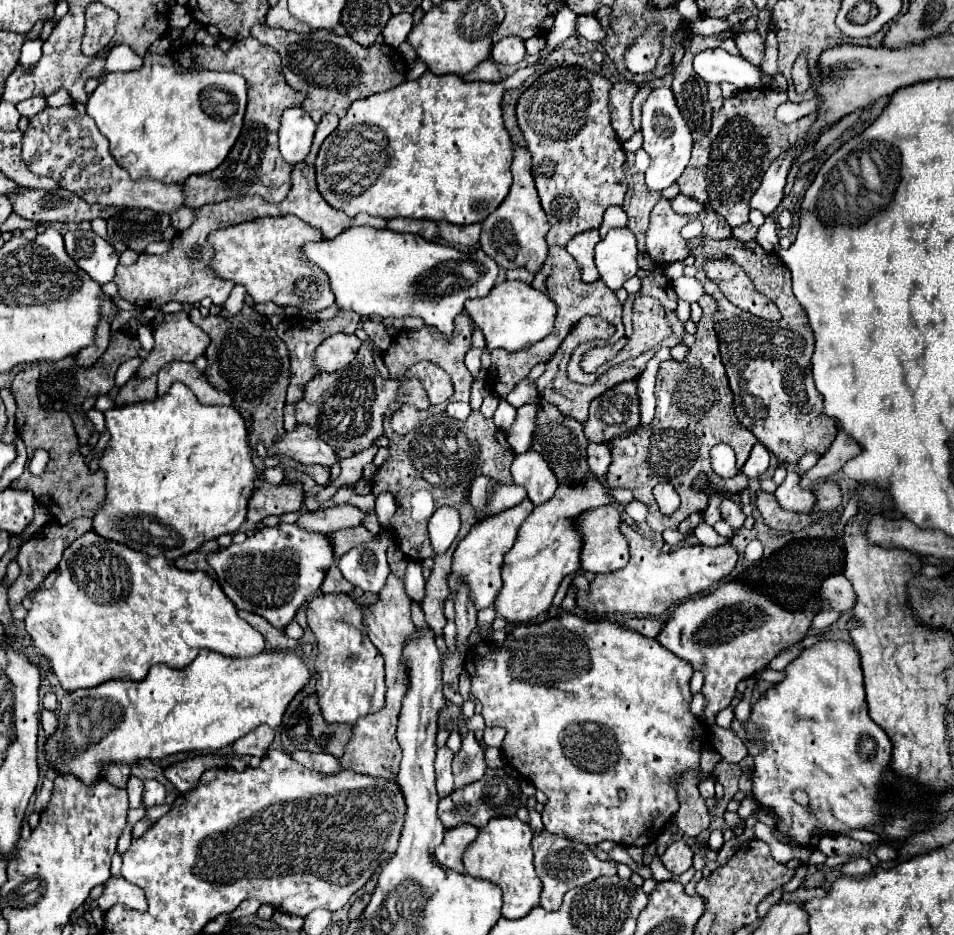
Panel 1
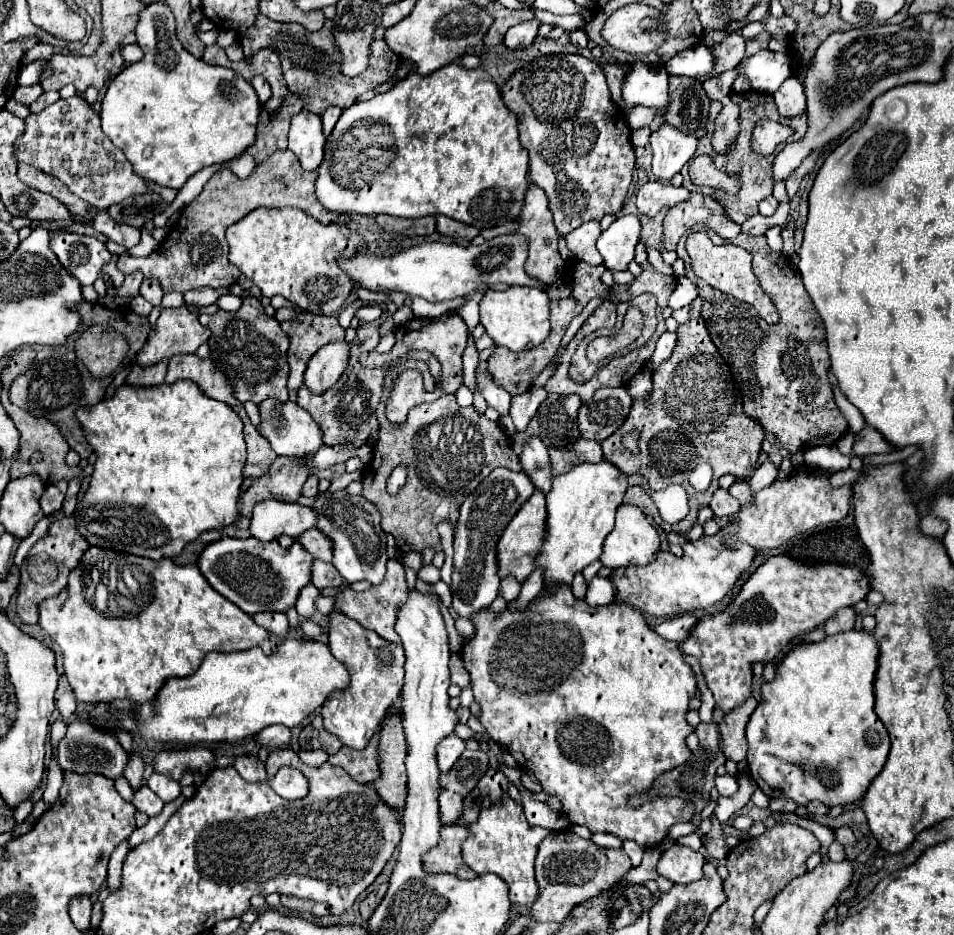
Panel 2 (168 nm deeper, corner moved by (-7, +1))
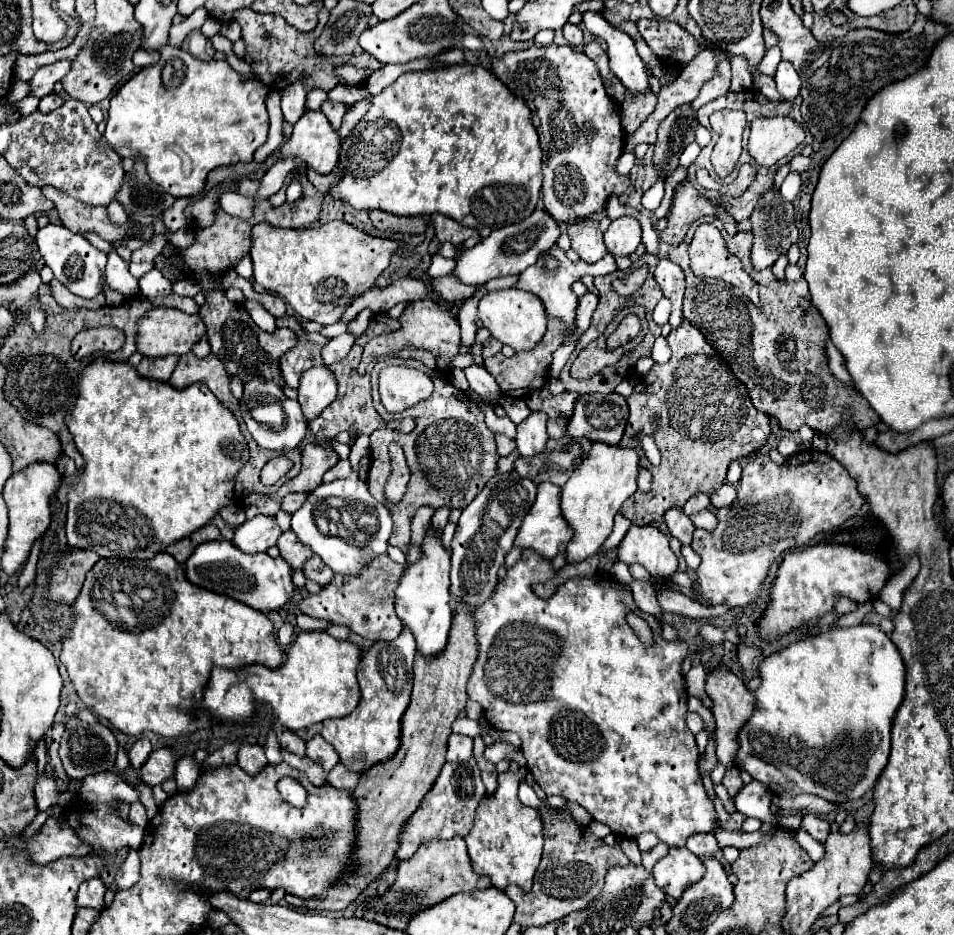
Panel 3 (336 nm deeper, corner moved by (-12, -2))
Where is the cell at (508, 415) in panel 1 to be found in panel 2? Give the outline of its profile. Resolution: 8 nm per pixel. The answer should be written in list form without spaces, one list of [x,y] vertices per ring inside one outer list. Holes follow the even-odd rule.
[[[477,373],[477,387],[483,393],[485,401],[501,415],[509,415],[509,407],[511,407],[511,395],[507,391],[503,391],[501,387],[497,387],[491,379],[489,373]]]

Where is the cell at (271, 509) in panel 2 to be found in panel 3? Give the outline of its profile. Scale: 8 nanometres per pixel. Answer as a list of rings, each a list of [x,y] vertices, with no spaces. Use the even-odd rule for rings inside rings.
[[[256,516],[236,528],[232,544],[246,554],[258,554],[274,546],[280,534],[282,530],[272,516]]]

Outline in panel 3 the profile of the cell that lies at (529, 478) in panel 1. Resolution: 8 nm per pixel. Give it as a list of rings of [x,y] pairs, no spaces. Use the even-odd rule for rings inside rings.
[[[532,412],[524,422],[518,424],[516,444],[522,456],[534,456],[536,452],[544,450],[544,442],[548,440],[546,418],[548,416],[544,412]]]

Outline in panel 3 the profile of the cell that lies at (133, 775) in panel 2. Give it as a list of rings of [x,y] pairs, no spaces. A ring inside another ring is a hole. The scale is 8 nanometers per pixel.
[[[142,736],[140,740],[136,740],[136,742],[134,742],[134,746],[132,746],[132,748],[130,748],[130,752],[128,752],[130,764],[132,764],[134,768],[140,768],[140,766],[146,762],[146,758],[150,756],[150,752],[152,752],[150,740],[148,740],[146,736]]]

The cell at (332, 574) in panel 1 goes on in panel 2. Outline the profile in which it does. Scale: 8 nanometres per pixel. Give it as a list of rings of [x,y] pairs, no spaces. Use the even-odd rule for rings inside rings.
[[[313,561],[313,569],[311,569],[311,583],[317,589],[325,589],[325,587],[339,587],[343,583],[343,577],[339,575],[339,571],[335,571],[335,567],[331,563]]]

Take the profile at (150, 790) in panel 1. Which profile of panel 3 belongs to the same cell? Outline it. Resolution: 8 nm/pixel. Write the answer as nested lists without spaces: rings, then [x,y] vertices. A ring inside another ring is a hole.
[[[134,802],[130,806],[130,814],[128,814],[128,820],[140,828],[146,828],[148,826],[148,818],[146,818],[146,810],[140,802]]]

